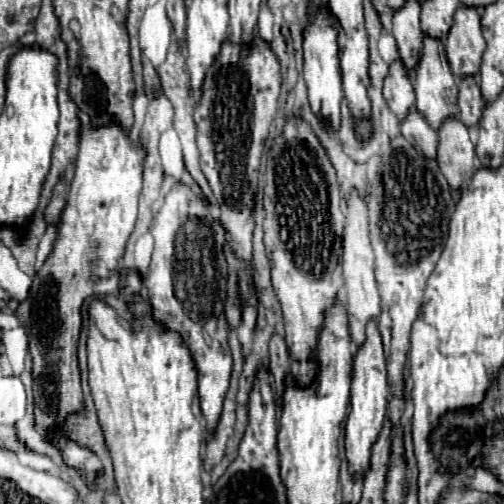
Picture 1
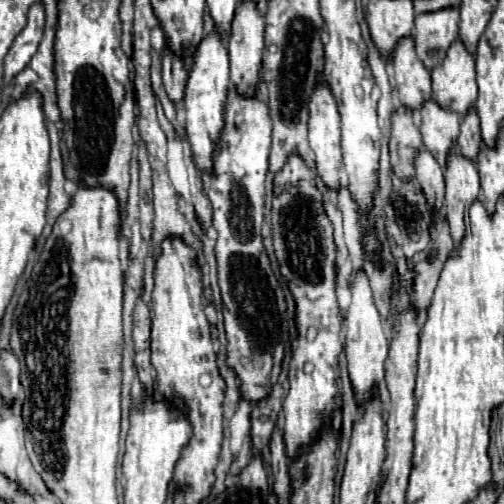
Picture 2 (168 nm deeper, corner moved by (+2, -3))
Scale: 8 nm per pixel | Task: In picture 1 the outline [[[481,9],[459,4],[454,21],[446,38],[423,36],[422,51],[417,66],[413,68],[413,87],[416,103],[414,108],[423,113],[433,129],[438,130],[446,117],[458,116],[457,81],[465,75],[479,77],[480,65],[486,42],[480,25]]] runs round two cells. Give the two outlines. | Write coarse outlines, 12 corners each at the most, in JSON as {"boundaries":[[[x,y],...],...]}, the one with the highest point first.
{"boundaries":[[[459,4],[445,52],[456,79],[479,77],[481,9]],[[423,36],[414,108],[438,130],[458,116],[446,38]]]}

